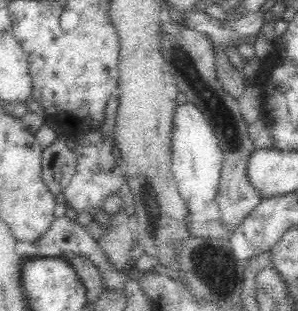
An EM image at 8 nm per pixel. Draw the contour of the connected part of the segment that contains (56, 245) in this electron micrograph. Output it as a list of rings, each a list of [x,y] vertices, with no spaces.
[[[65,215],[62,218],[56,218],[52,225],[50,225],[50,228],[43,233],[43,236],[33,241],[30,247],[34,249],[34,251],[30,251],[30,255],[38,257],[66,258],[68,255],[77,255],[78,257],[89,259],[97,267],[101,279],[106,283],[105,290],[108,292],[122,290],[128,280],[127,273],[116,270],[110,264],[110,260],[106,258],[106,254],[98,249],[96,240],[90,236],[87,228],[82,227],[76,221],[71,221]]]

